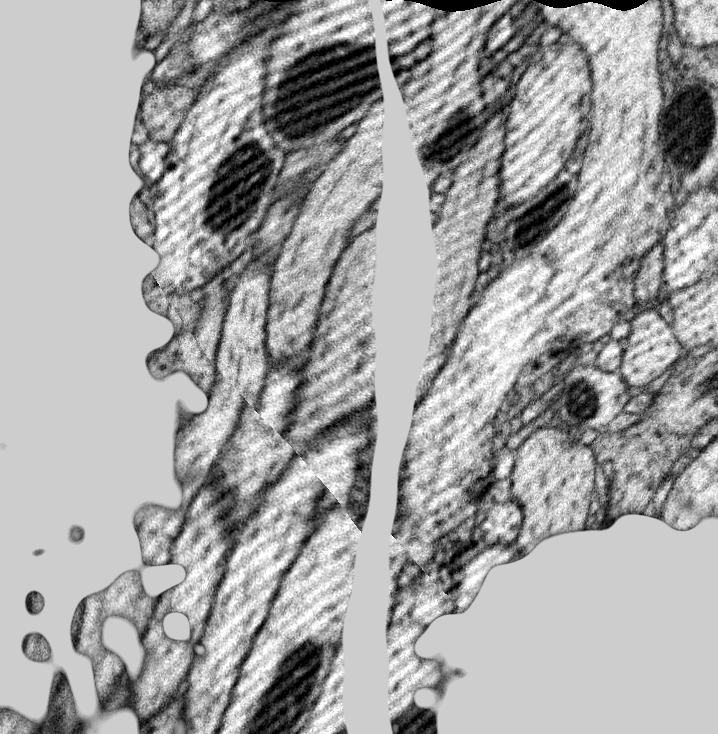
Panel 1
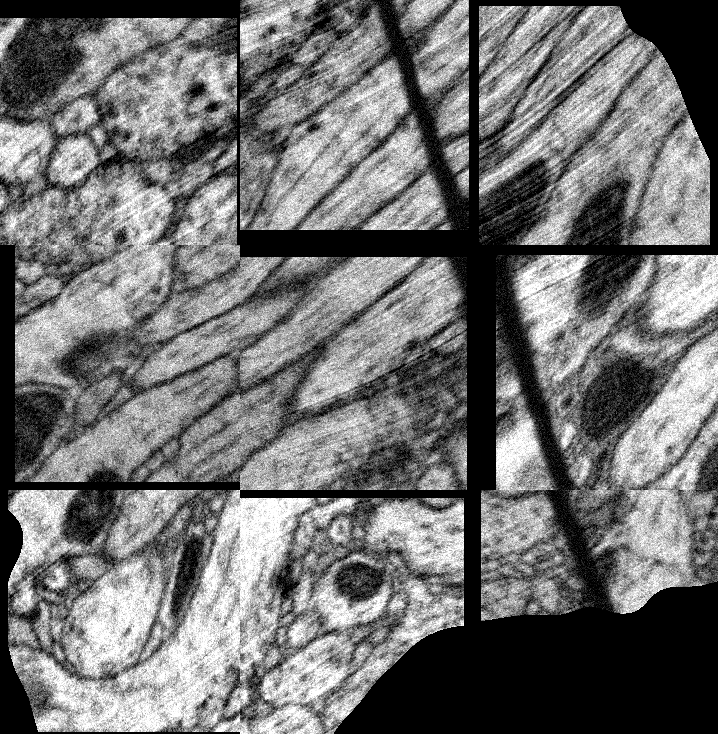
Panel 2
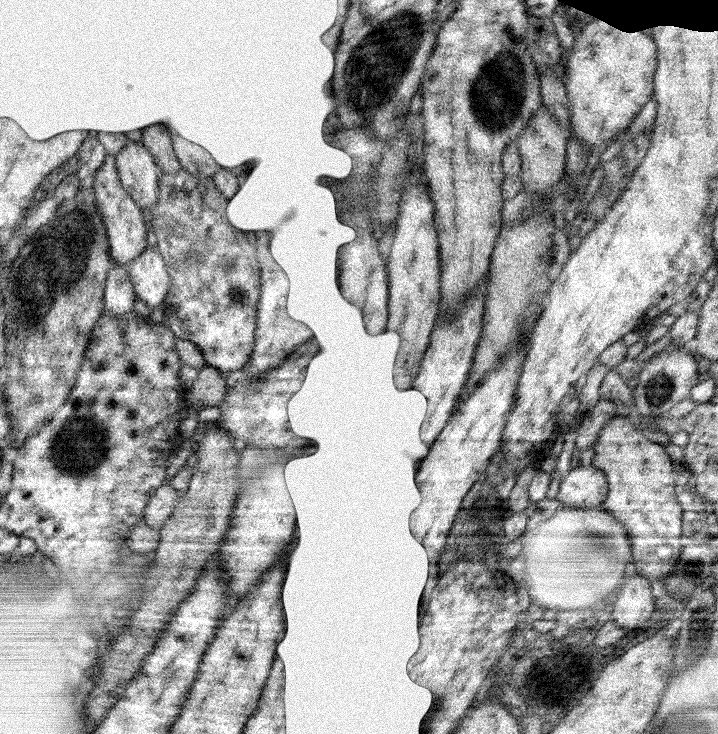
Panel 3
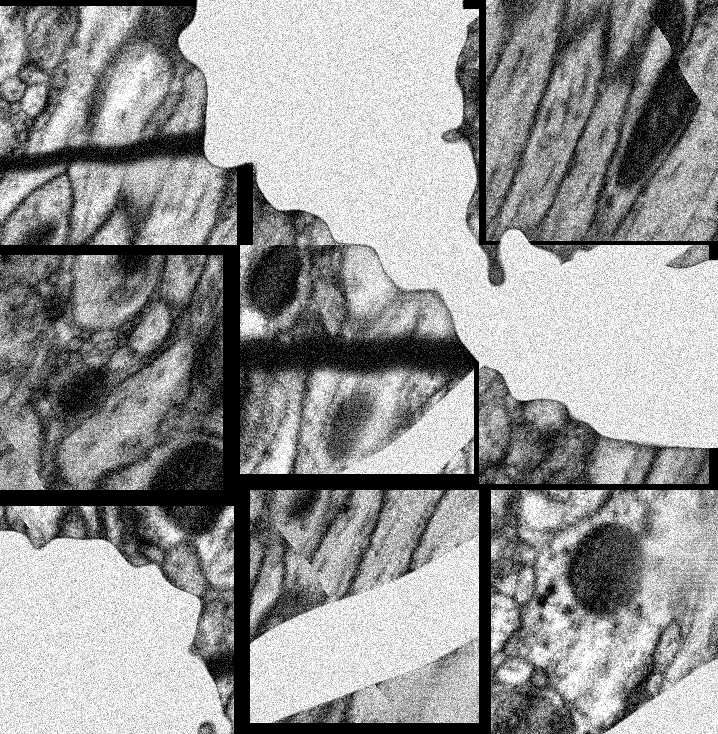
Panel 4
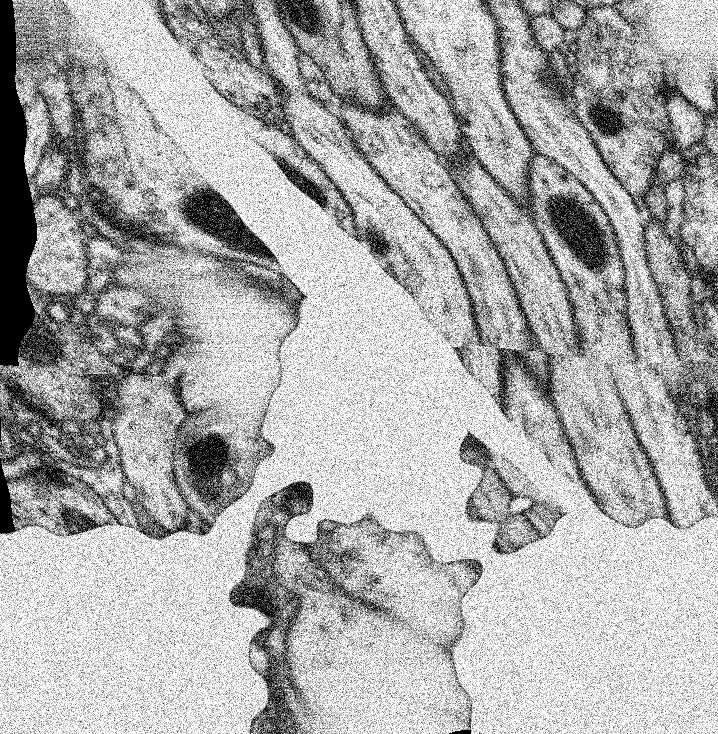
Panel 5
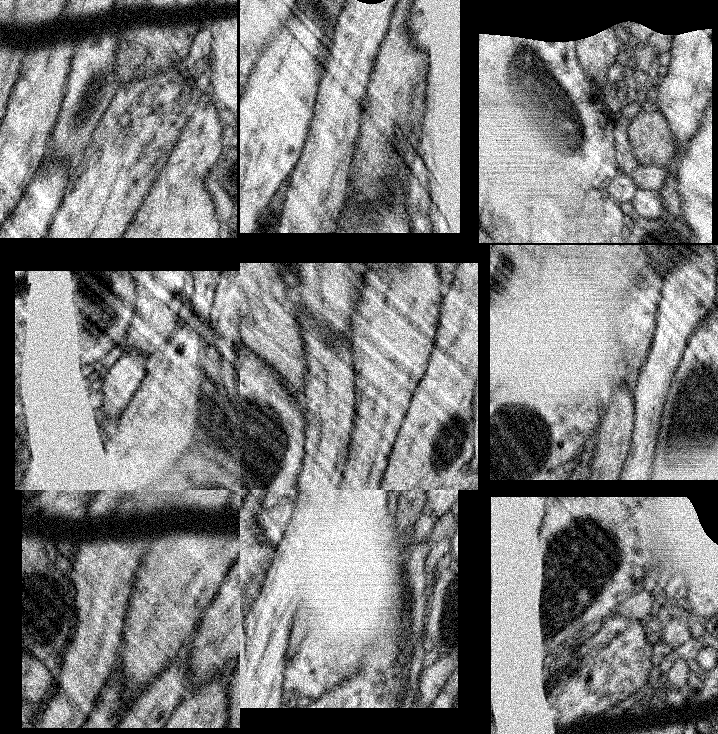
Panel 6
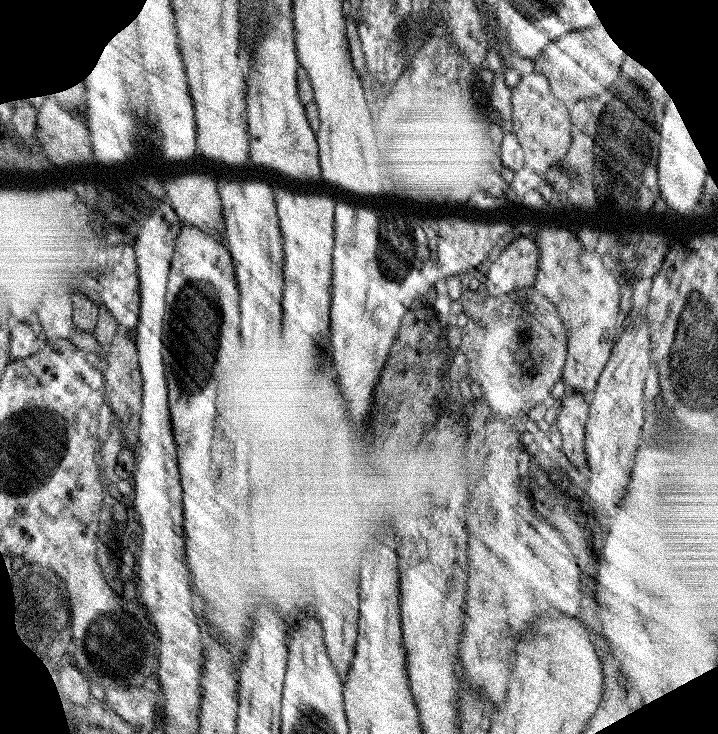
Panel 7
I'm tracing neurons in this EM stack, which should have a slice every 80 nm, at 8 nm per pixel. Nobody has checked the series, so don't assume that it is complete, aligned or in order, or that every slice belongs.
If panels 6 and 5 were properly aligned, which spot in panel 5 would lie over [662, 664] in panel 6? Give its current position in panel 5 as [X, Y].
[153, 329]

